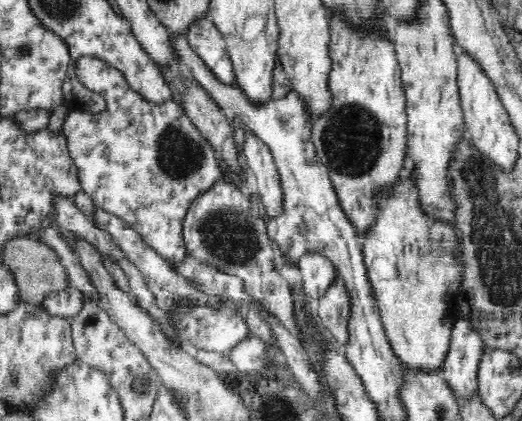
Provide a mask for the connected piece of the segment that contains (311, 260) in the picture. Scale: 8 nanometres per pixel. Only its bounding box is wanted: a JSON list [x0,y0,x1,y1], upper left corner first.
[297,251,335,299]

